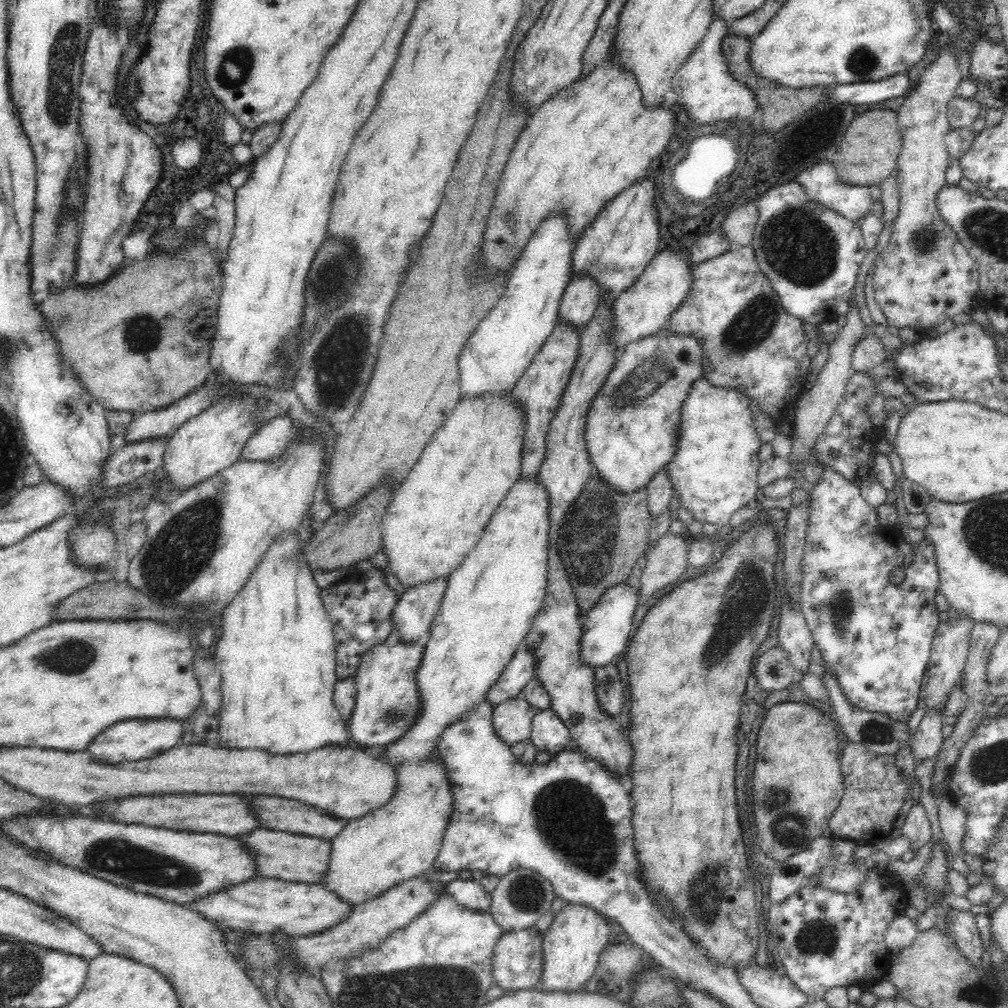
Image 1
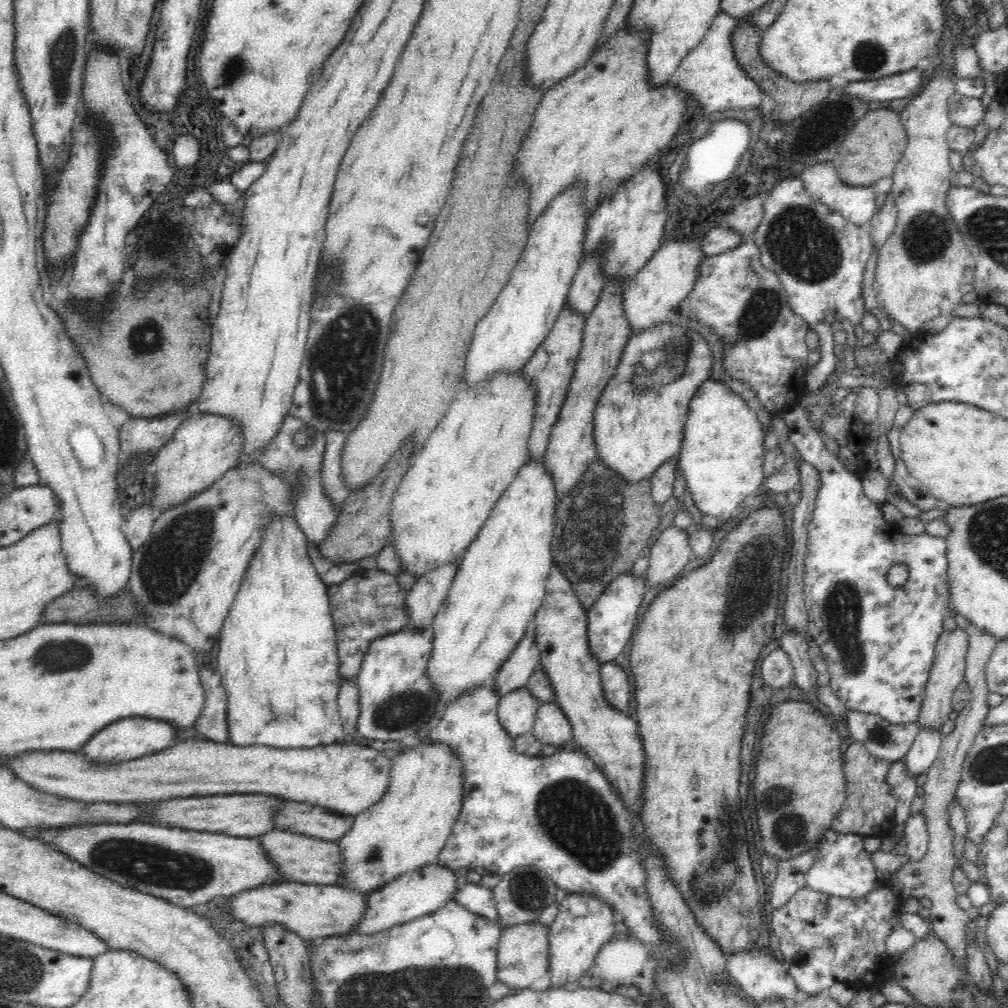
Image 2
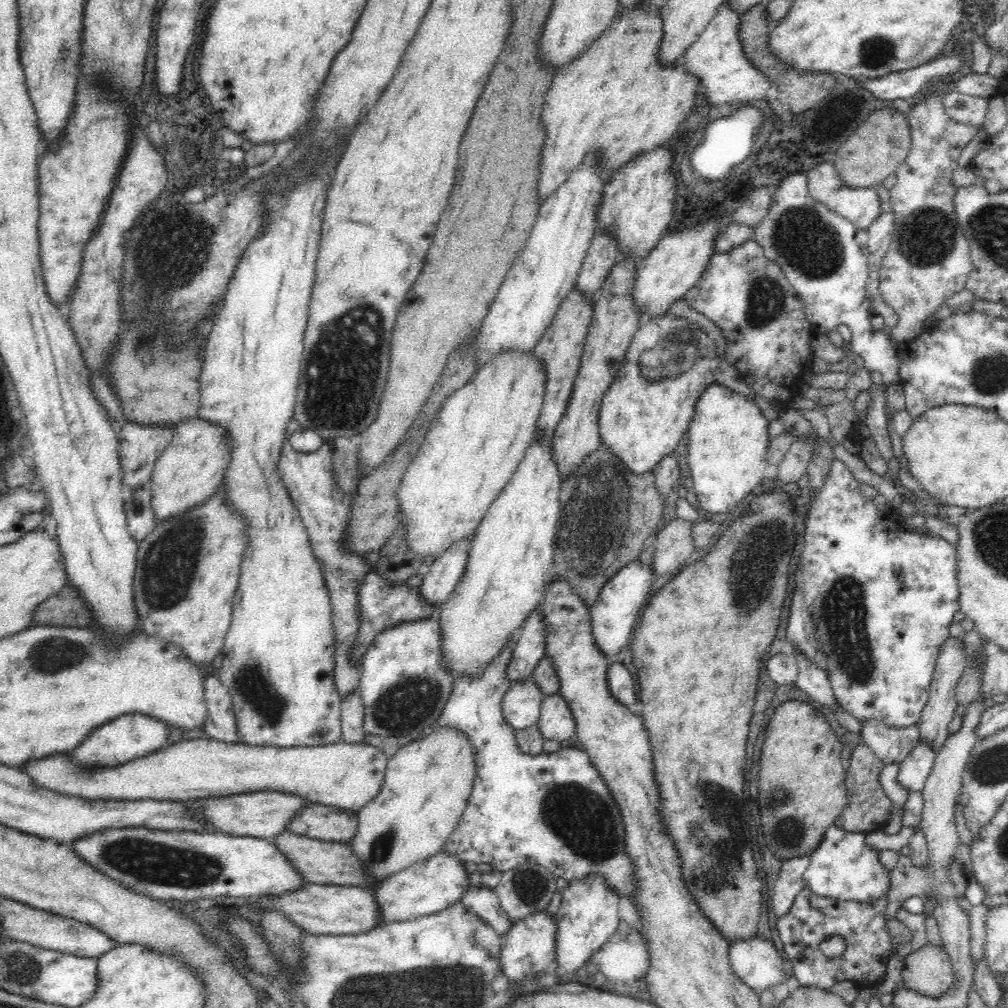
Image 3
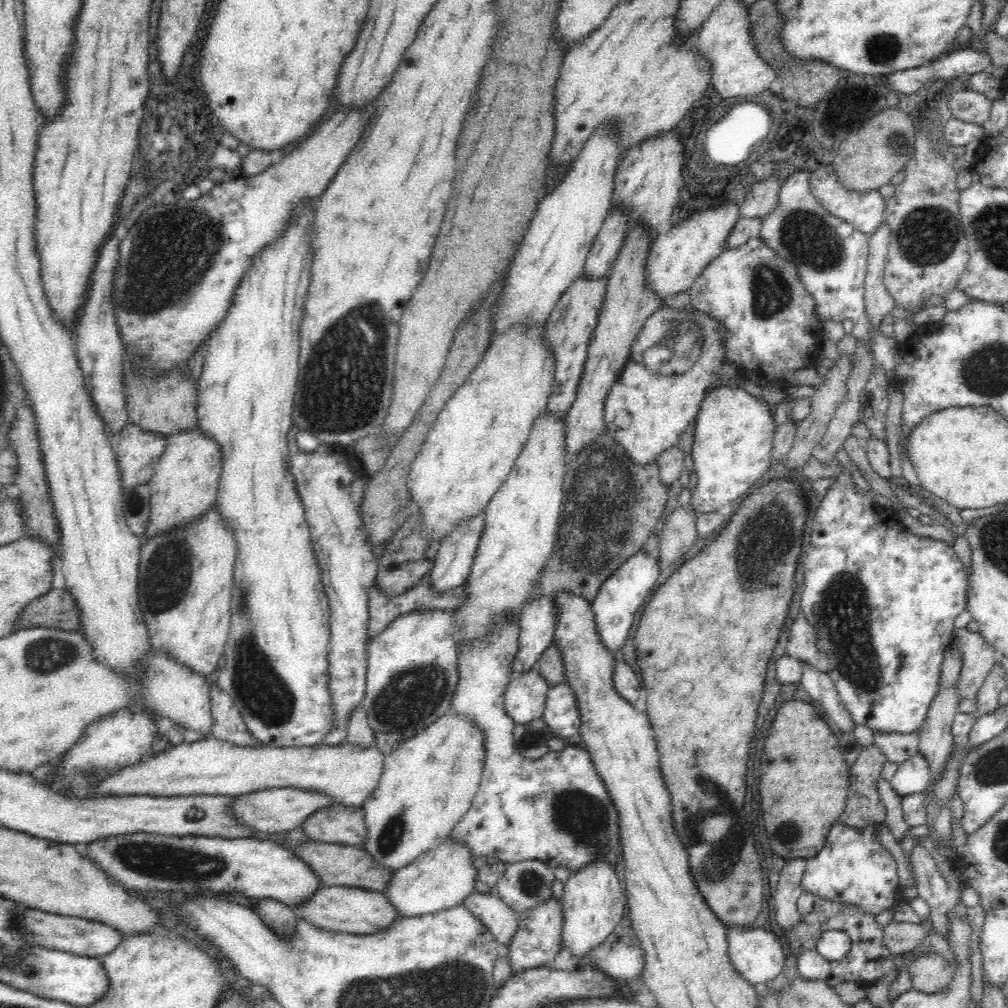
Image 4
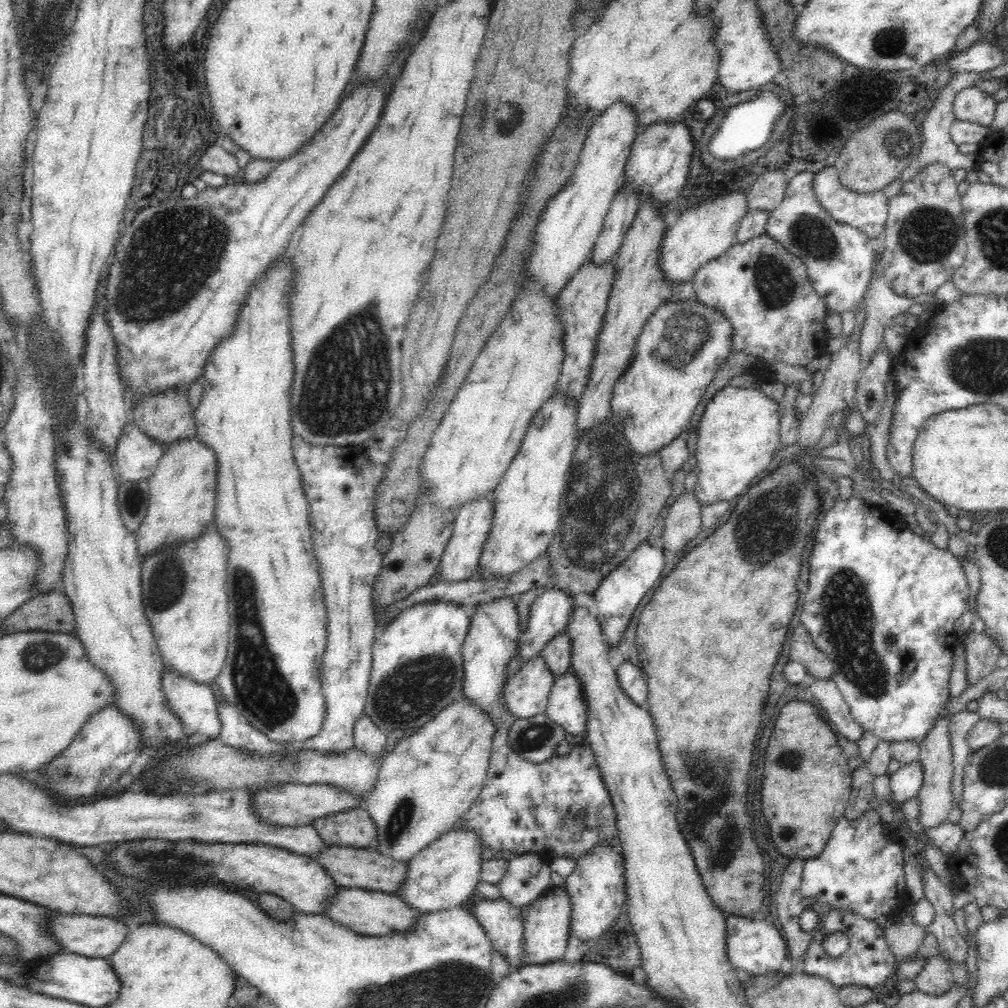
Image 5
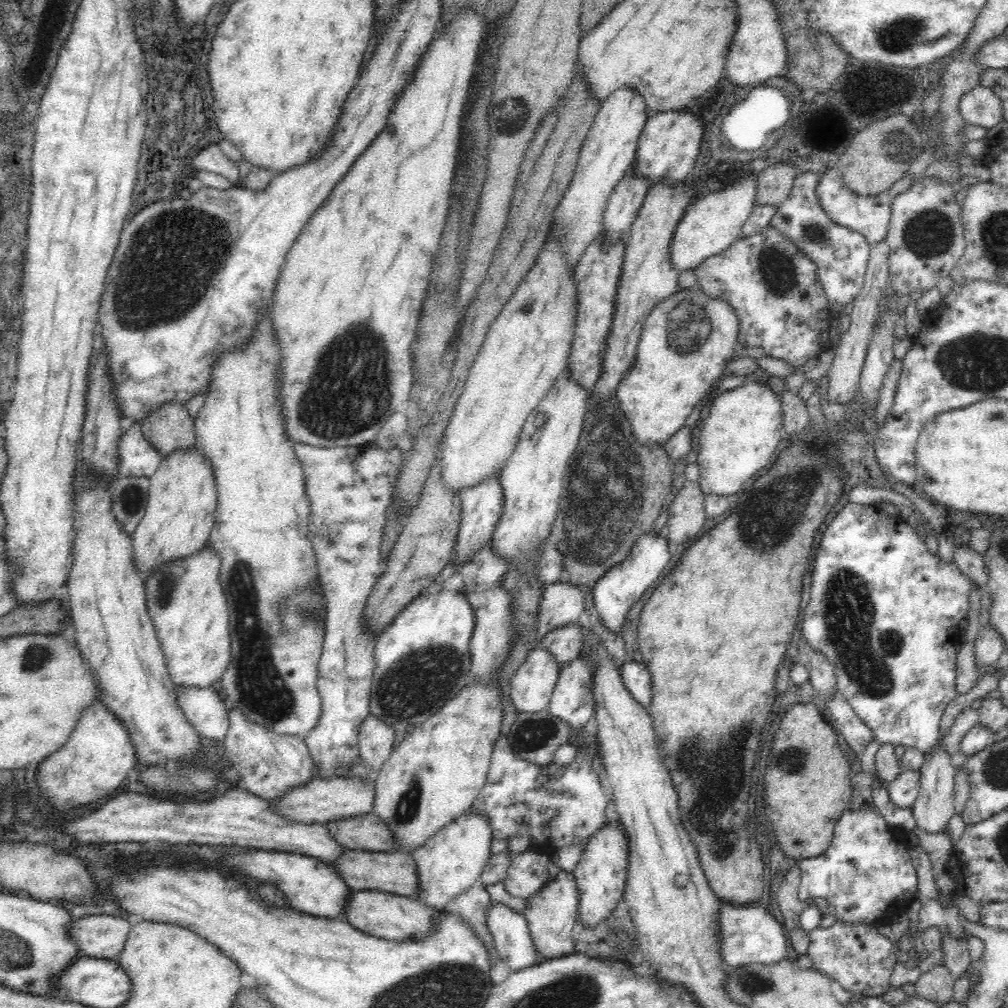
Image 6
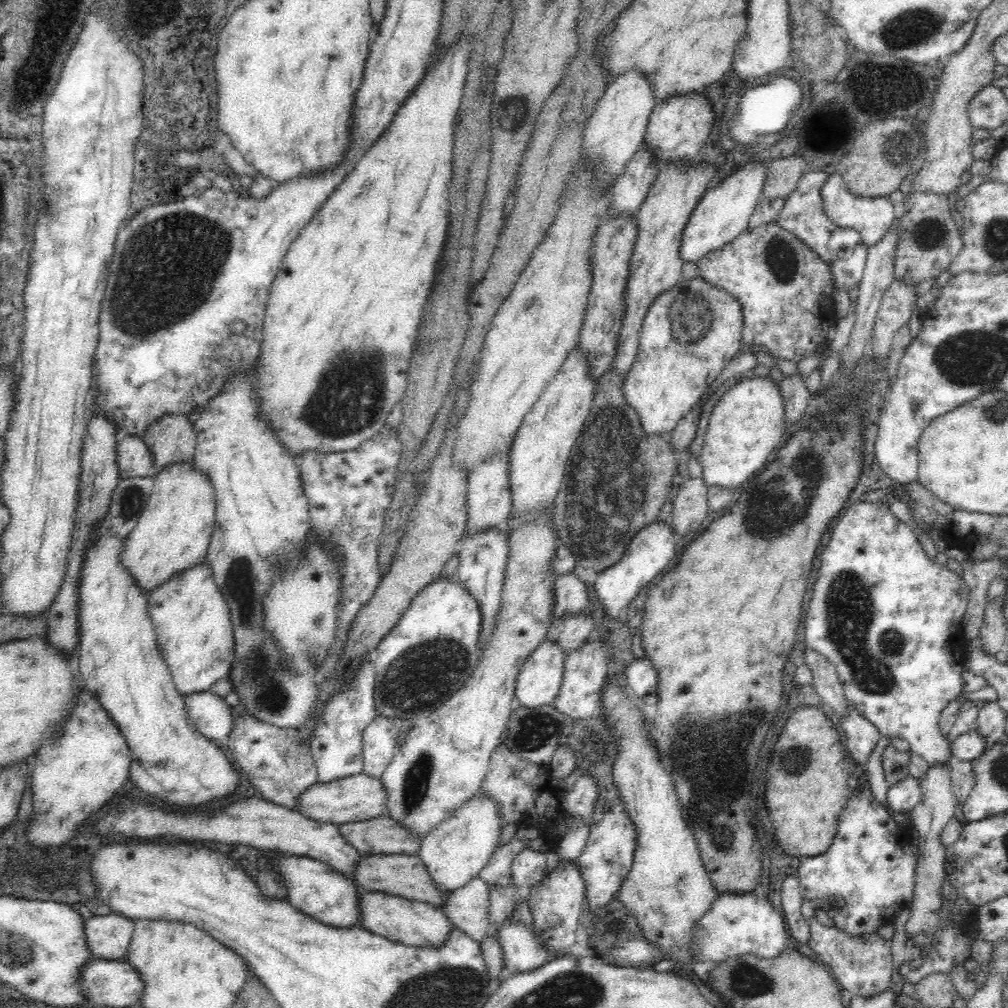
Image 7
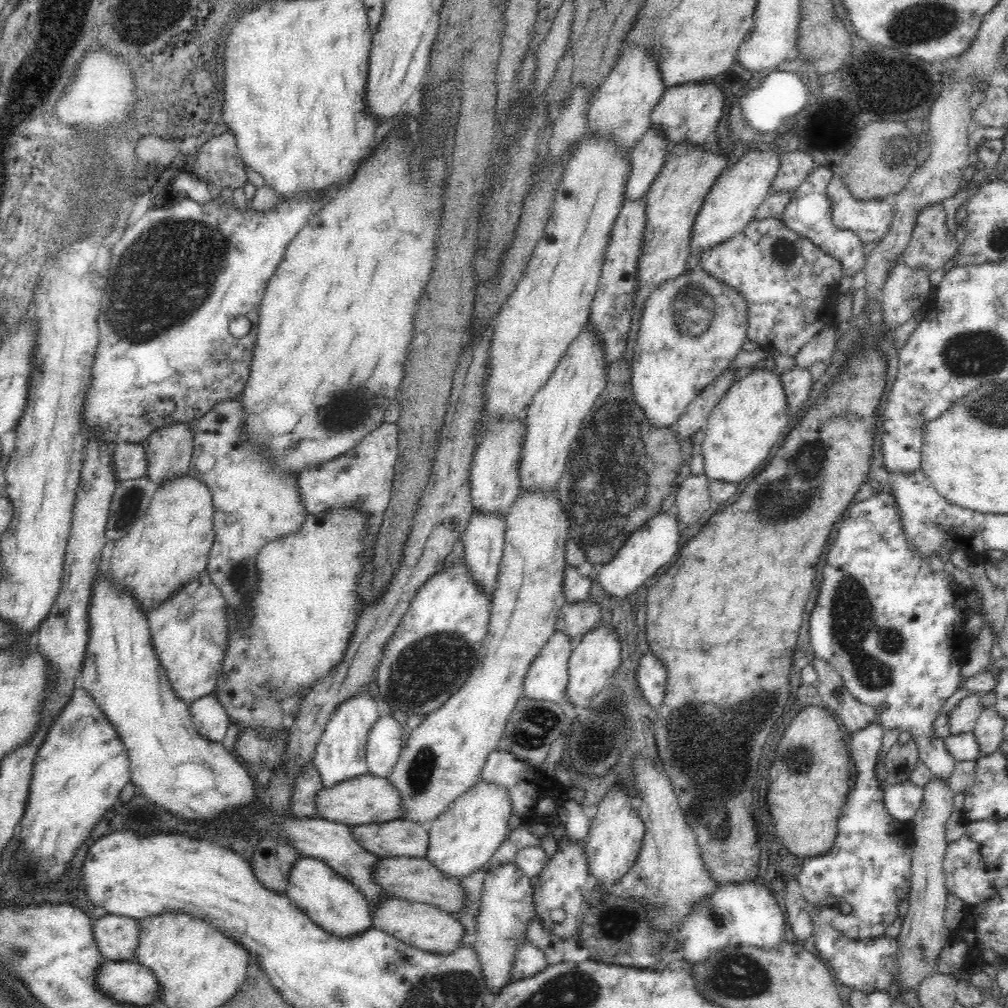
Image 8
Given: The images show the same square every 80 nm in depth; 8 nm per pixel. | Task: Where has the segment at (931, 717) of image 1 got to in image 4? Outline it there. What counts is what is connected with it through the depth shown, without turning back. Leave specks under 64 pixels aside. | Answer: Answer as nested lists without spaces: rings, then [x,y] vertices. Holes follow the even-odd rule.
[[[918,750],[899,764],[897,771],[891,778],[893,789],[901,796],[923,792],[931,780],[931,770],[926,757]]]

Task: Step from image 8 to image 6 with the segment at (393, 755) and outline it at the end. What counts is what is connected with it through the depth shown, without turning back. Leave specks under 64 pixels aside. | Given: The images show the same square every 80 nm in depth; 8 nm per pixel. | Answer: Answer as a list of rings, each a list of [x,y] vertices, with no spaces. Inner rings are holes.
[[[368,715],[362,720],[357,736],[359,755],[366,764],[373,768],[373,772],[376,774],[392,752],[394,727]]]

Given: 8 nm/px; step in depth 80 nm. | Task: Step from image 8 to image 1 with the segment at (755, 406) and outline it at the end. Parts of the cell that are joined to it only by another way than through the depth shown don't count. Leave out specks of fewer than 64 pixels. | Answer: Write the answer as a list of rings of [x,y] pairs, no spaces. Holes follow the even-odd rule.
[[[704,377],[696,378],[680,406],[680,436],[676,440],[676,450],[672,462],[668,463],[668,478],[673,493],[679,495],[681,507],[692,513],[694,520],[706,525],[716,525],[718,529],[729,524],[731,516],[743,507],[758,505],[760,491],[757,473],[760,467],[758,450],[760,439],[754,426],[754,413],[750,399],[735,388],[716,387]]]

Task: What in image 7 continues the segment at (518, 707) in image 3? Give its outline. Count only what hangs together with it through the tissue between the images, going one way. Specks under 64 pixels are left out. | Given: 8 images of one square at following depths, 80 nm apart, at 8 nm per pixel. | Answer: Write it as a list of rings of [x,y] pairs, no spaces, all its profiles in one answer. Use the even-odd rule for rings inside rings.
[[[544,641],[528,654],[514,682],[514,703],[526,708],[552,705],[560,682],[566,653],[554,641]]]

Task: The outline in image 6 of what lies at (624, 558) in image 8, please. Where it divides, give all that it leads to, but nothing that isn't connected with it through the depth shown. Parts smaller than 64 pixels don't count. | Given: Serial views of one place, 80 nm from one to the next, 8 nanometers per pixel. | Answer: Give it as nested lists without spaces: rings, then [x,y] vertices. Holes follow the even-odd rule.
[[[650,531],[640,536],[640,540],[632,547],[630,554],[619,565],[613,566],[595,582],[592,587],[594,607],[601,618],[600,621],[610,633],[620,632],[628,612],[641,599],[644,592],[660,578],[672,554],[673,549],[668,546],[665,533],[655,536]]]

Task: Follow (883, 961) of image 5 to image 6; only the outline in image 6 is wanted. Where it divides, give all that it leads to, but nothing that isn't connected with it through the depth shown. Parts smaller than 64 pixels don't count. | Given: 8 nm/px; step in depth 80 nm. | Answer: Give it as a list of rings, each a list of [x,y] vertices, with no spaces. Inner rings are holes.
[[[836,918],[827,928],[813,929],[809,932],[811,942],[806,954],[811,970],[838,982],[848,993],[873,997],[887,992],[898,960],[891,938],[878,933],[876,928],[865,922],[842,922]]]

